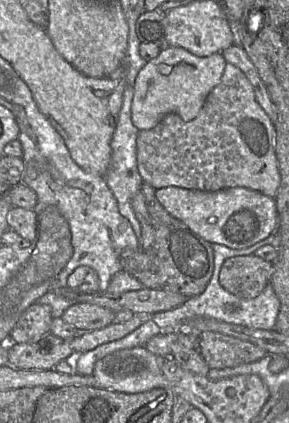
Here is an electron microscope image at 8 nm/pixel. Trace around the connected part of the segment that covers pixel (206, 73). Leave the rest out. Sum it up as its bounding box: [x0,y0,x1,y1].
[131,47,227,130]

